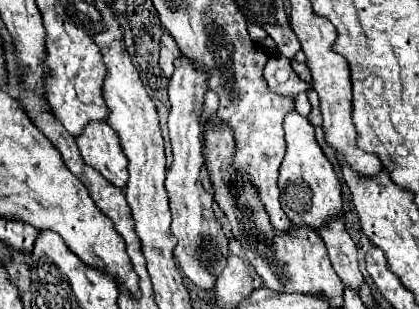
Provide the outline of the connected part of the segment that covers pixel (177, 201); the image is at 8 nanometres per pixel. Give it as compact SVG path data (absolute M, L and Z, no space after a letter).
M179 57L175 61L175 73L169 85L169 139L173 147L173 163L167 169L165 189L169 195L169 207L173 213L171 233L179 239L173 249L175 261L181 271L199 287L213 289L219 271L227 265L227 235L213 213L213 195L203 185L203 143L201 143L201 127L199 115L203 107L203 95L207 91L207 73L195 71L187 57Z

